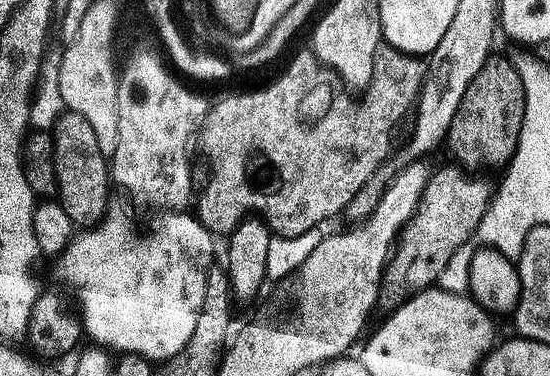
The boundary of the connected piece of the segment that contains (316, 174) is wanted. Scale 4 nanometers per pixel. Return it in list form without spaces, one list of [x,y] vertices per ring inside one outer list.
[[[382,44],[377,49],[377,59],[373,65],[373,79],[363,93],[360,95],[361,102],[356,102],[343,89],[343,83],[332,70],[322,68],[316,55],[312,52],[301,54],[289,67],[285,70],[282,78],[274,80],[270,86],[265,86],[262,90],[253,90],[250,94],[233,94],[230,98],[225,98],[222,102],[214,101],[209,108],[209,115],[206,116],[204,122],[201,123],[201,132],[199,135],[199,150],[205,153],[205,158],[209,161],[209,183],[205,186],[205,191],[200,191],[199,197],[195,202],[195,214],[200,218],[201,223],[209,229],[215,236],[228,236],[232,234],[233,229],[239,223],[245,221],[246,218],[257,215],[260,216],[265,225],[276,237],[288,240],[301,240],[317,227],[324,227],[325,222],[332,220],[336,214],[344,215],[348,211],[350,203],[353,202],[354,196],[360,192],[366,183],[372,181],[376,176],[377,169],[385,162],[389,150],[389,133],[392,132],[397,122],[401,122],[405,117],[410,117],[411,111],[414,109],[417,97],[421,95],[421,89],[425,83],[426,63],[420,57],[412,54],[404,54],[399,52],[393,46]]]

